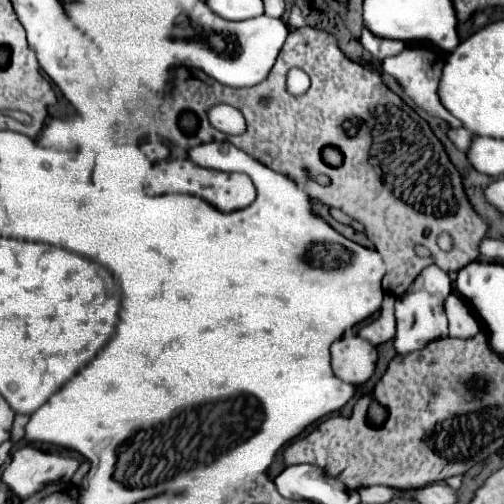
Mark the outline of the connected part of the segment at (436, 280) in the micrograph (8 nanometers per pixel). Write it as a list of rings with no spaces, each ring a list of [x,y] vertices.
[[[430,265],[414,279],[414,283],[408,287],[408,291],[404,295],[396,298],[396,334],[394,337],[396,355],[406,355],[406,353],[418,351],[424,345],[428,345],[430,341],[448,335],[448,321],[446,321],[446,313],[444,313],[444,301],[450,293],[452,293],[450,277],[440,267]]]

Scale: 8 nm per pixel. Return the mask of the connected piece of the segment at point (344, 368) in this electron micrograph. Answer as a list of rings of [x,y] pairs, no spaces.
[[[346,335],[338,339],[332,345],[330,353],[336,377],[340,377],[346,383],[362,385],[372,377],[376,369],[378,361],[376,347],[358,335]]]

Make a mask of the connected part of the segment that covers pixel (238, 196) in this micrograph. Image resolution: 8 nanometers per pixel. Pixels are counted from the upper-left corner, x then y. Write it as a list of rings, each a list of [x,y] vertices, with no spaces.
[[[166,159],[156,163],[158,171],[150,171],[150,175],[146,177],[146,193],[148,195],[164,195],[164,193],[188,193],[188,195],[196,195],[204,201],[208,201],[210,205],[216,205],[216,209],[230,213],[230,211],[238,211],[248,207],[248,203],[252,203],[256,199],[256,189],[250,181],[248,175],[244,173],[224,173],[224,171],[214,171],[214,169],[204,169],[194,165],[188,159]]]

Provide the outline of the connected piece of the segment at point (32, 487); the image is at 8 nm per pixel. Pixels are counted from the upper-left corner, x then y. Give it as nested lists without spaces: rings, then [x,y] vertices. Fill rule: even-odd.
[[[16,449],[2,479],[16,497],[28,499],[48,483],[70,482],[78,467],[80,461],[74,457],[60,457],[38,449]]]

